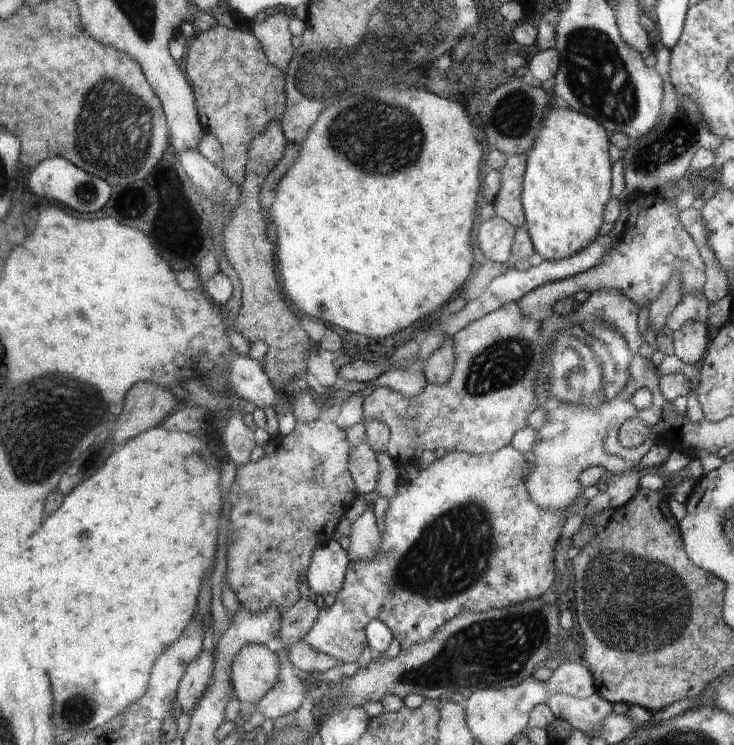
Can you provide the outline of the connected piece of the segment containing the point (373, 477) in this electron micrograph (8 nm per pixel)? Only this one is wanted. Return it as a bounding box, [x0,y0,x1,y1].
[350,439,379,493]

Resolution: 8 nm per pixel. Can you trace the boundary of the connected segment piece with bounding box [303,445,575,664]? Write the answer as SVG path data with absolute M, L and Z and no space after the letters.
M510 445L507 447L499 448L499 451L493 452L492 454L483 454L483 455L475 455L470 454L466 451L456 451L447 453L444 457L441 459L436 460L432 465L427 467L426 469L420 469L419 476L415 478L414 480L407 481L403 483L397 484L397 491L396 494L391 500L389 501L389 508L384 516L386 520L385 524L385 531L382 533L382 546L379 548L379 551L377 552L377 555L373 559L360 559L357 561L352 561L349 564L345 583L344 586L337 592L335 602L332 606L325 606L324 604L320 604L320 612L319 617L317 620L317 623L314 625L314 628L303 638L311 648L313 648L316 652L330 655L332 658L335 658L336 660L339 660L341 663L349 663L351 662L357 662L359 660L359 656L363 654L363 650L367 648L368 646L368 639L366 638L366 629L367 626L374 620L374 619L380 619L383 620L392 631L392 634L399 640L399 643L401 644L401 650L403 649L409 649L412 645L421 643L422 641L430 640L432 637L435 637L436 632L440 627L443 627L446 623L449 623L453 617L458 616L459 614L462 614L464 611L489 611L493 608L502 608L502 607L508 607L512 603L518 603L519 601L523 601L526 599L532 599L533 597L539 597L539 596L546 596L550 593L552 590L552 585L555 577L555 569L553 565L553 555L554 555L554 547L556 546L557 539L559 538L559 535L561 534L562 524L564 523L566 514L569 513L571 505L574 503L575 500L571 500L571 504L567 506L567 509L563 508L563 512L561 511L554 511L553 509L543 509L539 505L535 505L533 502L533 498L531 498L530 494L527 494L526 492L526 486L523 486L523 482L521 482L521 474L519 474L519 470L521 470L521 458L517 458L517 449L513 449Z

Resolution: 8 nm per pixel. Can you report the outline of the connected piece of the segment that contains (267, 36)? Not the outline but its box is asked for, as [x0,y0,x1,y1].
[253,11,295,76]

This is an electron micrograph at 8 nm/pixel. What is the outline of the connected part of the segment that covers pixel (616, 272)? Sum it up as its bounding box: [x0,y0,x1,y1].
[516,184,704,321]

